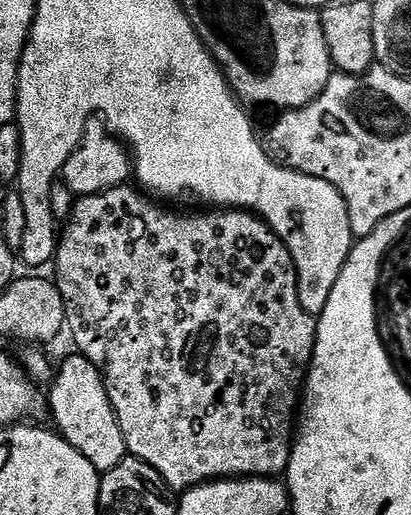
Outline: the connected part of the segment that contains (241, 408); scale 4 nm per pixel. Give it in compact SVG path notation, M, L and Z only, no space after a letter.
M120 187L118 189L106 189L104 193L94 193L88 197L80 197L71 208L71 215L62 226L63 238L59 241L59 250L55 253L55 274L53 280L59 286L65 311L67 312L66 328L71 329L71 337L75 340L75 345L82 356L88 357L90 361L98 367L103 376L103 382L109 395L109 403L117 415L117 423L121 427L121 435L125 435L125 443L130 456L141 459L153 467L163 476L163 481L167 488L172 491L186 491L194 485L204 485L207 481L218 481L220 479L238 479L240 477L269 477L278 478L286 474L287 464L291 458L291 446L293 444L293 426L297 421L297 406L301 401L301 390L307 379L307 371L311 363L311 356L315 350L315 327L316 318L305 307L299 305L299 276L295 270L293 259L285 247L285 243L279 236L264 223L262 217L256 217L254 213L248 213L242 209L223 209L222 211L203 211L207 213L174 213L171 209L166 209L166 204L144 195L138 188Z

